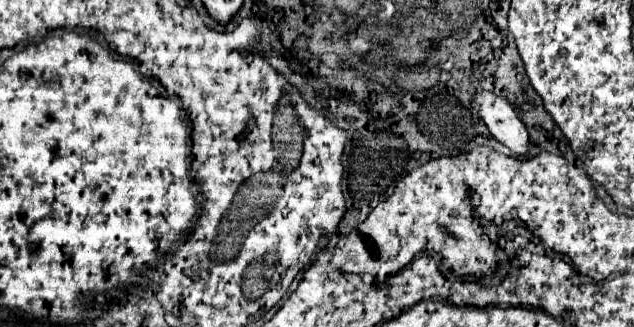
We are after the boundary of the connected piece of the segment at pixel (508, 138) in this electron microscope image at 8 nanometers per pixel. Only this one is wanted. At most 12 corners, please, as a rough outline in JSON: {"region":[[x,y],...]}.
{"region":[[481,90],[479,118],[493,138],[527,152],[527,128],[505,98]]}

